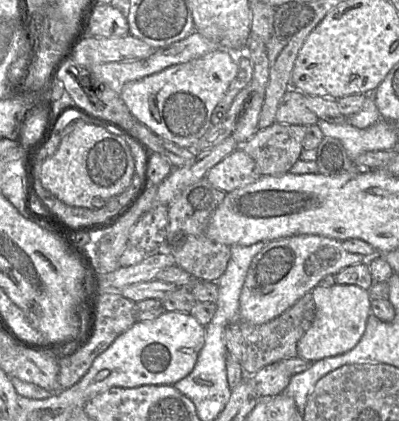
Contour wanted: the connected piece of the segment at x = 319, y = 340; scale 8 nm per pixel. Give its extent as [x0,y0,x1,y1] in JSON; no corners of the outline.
[297,285,371,362]

